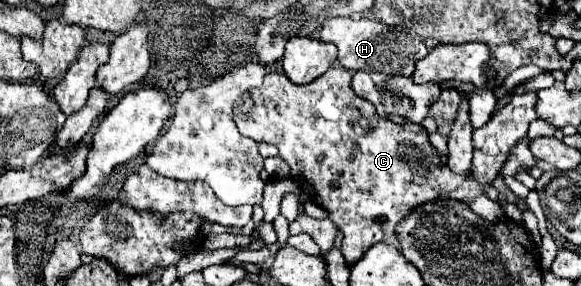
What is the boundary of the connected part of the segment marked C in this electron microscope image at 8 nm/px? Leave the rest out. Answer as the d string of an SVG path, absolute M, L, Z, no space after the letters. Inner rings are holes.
M332 66L326 74L316 78L310 84L298 86L286 78L282 72L270 72L266 74L266 80L260 88L252 90L256 108L254 112L244 118L236 116L236 126L238 130L252 138L252 140L262 140L268 144L274 144L280 150L280 158L292 168L292 180L300 186L300 190L312 200L314 204L322 206L328 210L330 220L342 230L344 240L342 240L342 254L348 264L354 264L356 260L362 258L362 254L376 242L392 244L400 248L398 238L396 238L396 224L402 220L406 212L412 208L436 200L436 198L454 198L460 202L470 204L476 196L484 194L482 186L488 186L496 180L498 172L506 164L510 150L526 136L528 124L536 120L536 92L512 96L512 100L502 108L496 110L482 128L474 130L474 158L472 158L472 168L470 168L470 178L458 178L450 170L446 162L434 154L434 146L430 146L430 134L422 124L394 124L390 120L382 120L374 106L366 102L364 98L356 96L350 88L350 72L346 72L340 66Z

